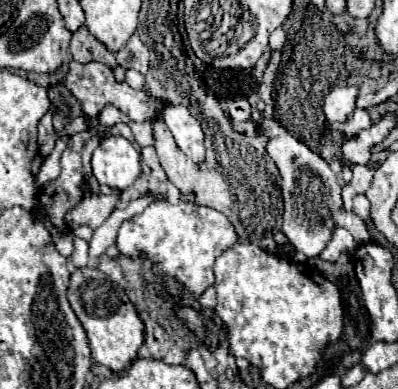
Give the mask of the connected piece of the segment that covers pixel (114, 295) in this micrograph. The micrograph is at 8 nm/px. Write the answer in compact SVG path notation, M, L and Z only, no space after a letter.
M84 266L70 276L68 302L88 334L94 362L110 368L112 372L122 372L124 366L136 358L136 350L144 342L144 324L124 288L118 282L108 280L104 272Z

